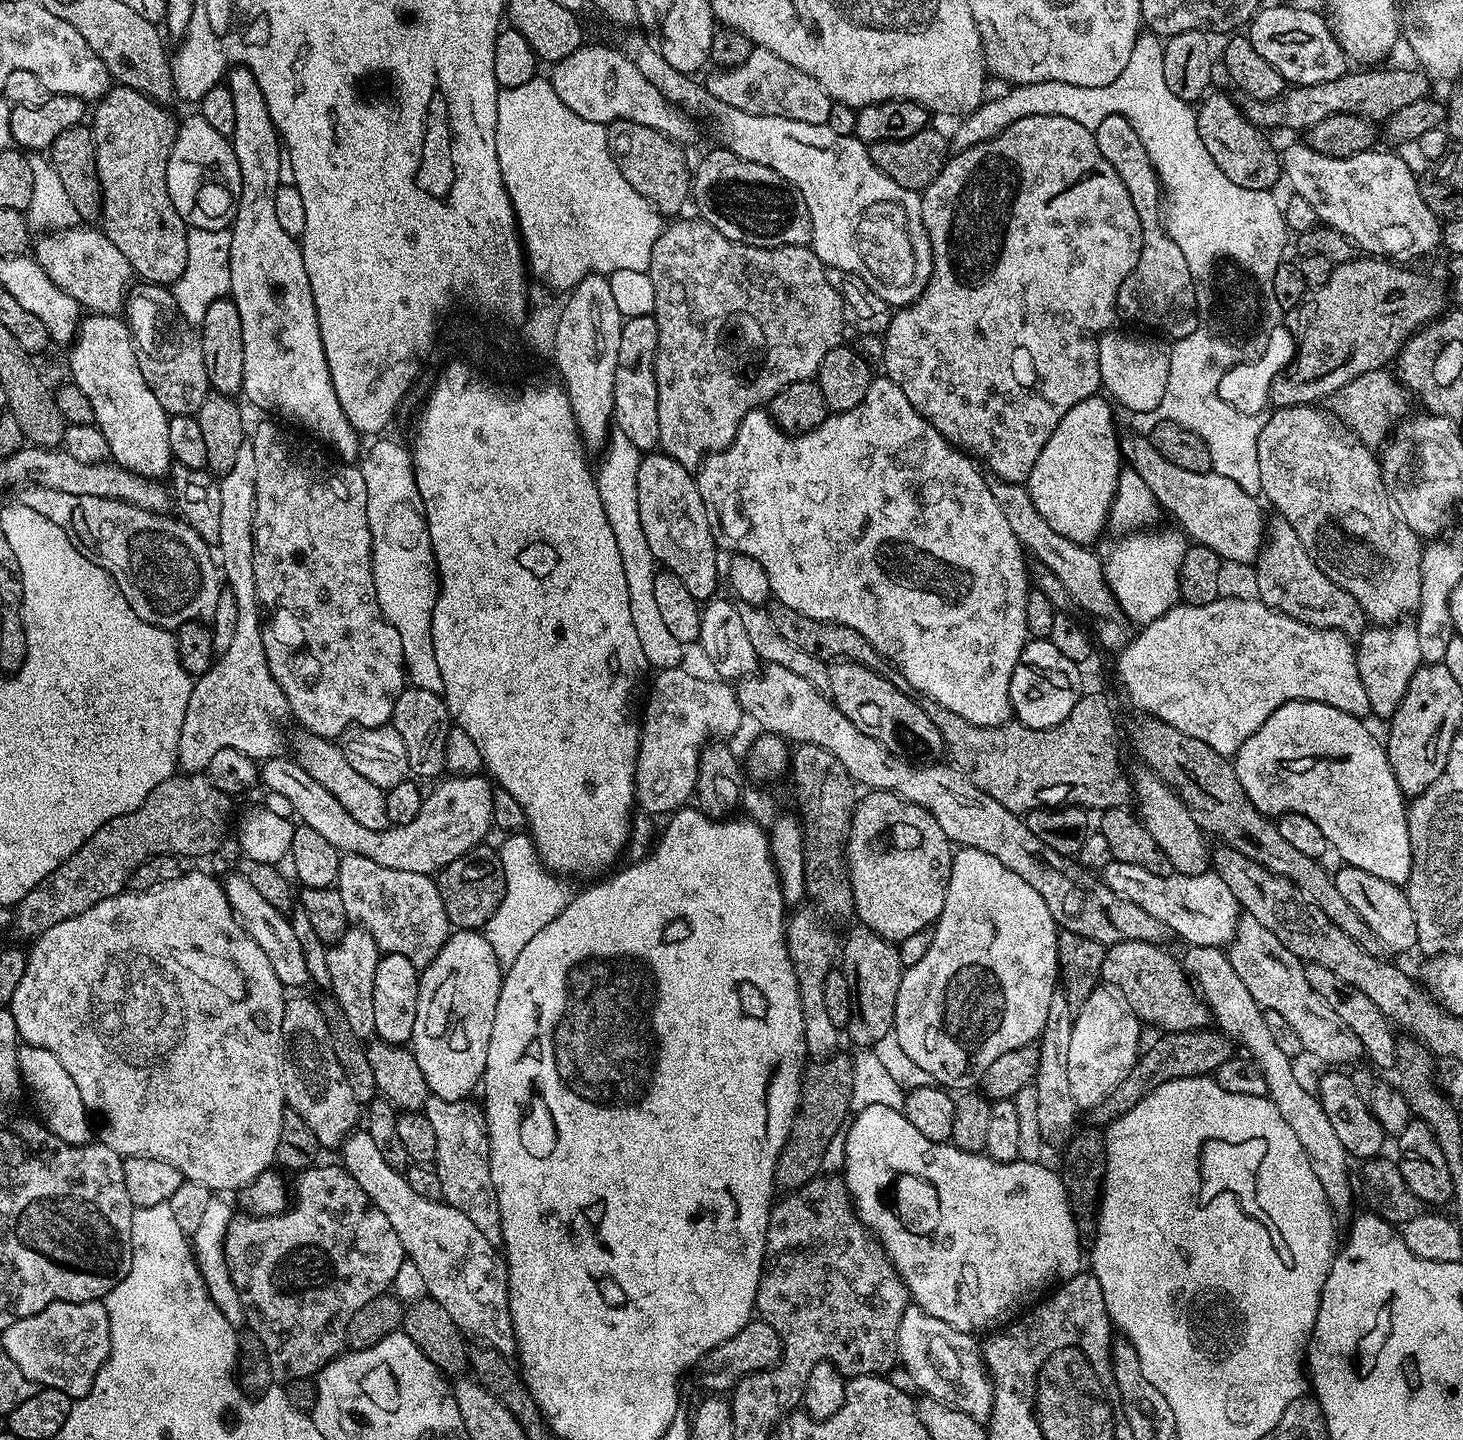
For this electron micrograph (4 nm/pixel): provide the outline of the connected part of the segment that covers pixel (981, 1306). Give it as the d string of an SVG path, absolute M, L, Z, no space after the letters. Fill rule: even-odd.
M872 1105L857 1111L847 1125L842 1179L848 1188L849 1196L852 1197L852 1206L856 1210L857 1218L869 1233L879 1240L888 1260L895 1266L896 1273L908 1287L911 1303L917 1304L922 1310L926 1310L926 1314L934 1318L942 1318L942 1322L950 1322L950 1326L954 1326L954 1330L959 1332L991 1334L1011 1324L1025 1309L1035 1305L1049 1290L1055 1289L1082 1271L1080 1235L1076 1229L1074 1214L1070 1210L1070 1202L1063 1181L1059 1175L1052 1176L1051 1170L1043 1168L1042 1165L1043 1163L1034 1160L1019 1158L1010 1162L998 1162L991 1160L986 1154L958 1150L950 1142L942 1144L930 1142L930 1138L925 1138L921 1132L914 1130L914 1126L910 1126L910 1122L901 1109Z

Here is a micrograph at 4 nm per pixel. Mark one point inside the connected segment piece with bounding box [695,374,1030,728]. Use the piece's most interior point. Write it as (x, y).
(875, 521)

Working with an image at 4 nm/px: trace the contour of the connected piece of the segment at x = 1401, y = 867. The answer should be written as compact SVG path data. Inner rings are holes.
M1291 700L1278 706L1278 710L1274 710L1274 714L1270 714L1270 718L1266 718L1266 722L1262 722L1262 726L1258 726L1258 730L1254 730L1254 734L1250 734L1250 738L1246 738L1246 742L1242 742L1242 746L1236 751L1234 757L1234 767L1238 774L1238 782L1242 782L1242 790L1246 790L1246 798L1250 798L1250 802L1254 802L1254 806L1262 815L1279 818L1285 812L1302 814L1310 821L1317 823L1318 830L1325 834L1329 847L1337 852L1345 865L1366 870L1367 873L1384 878L1391 884L1404 886L1407 885L1410 878L1410 866L1412 865L1410 834L1408 833L1408 804L1404 792L1394 778L1394 770L1390 770L1387 747L1382 743L1381 737L1379 740L1364 723L1365 721L1361 717L1351 716L1342 710L1334 710L1334 706L1326 706L1322 702Z

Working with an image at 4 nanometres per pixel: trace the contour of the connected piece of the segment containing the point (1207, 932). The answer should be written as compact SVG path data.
M1113 860L1105 866L1102 879L1114 894L1122 894L1122 898L1134 902L1134 906L1142 906L1146 914L1154 914L1158 922L1167 926L1169 933L1176 935L1177 932L1185 945L1224 948L1236 937L1236 922L1242 909L1234 894L1230 894L1230 886L1226 886L1215 870L1197 876L1155 876L1150 870L1142 870L1142 866Z

